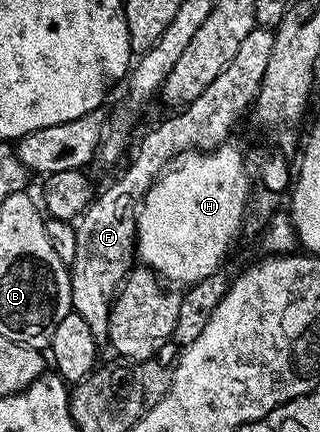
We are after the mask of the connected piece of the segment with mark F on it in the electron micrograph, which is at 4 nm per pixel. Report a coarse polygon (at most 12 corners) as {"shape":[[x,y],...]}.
{"shape":[[274,31],[247,32],[195,101],[147,131],[75,226],[72,313],[99,340],[135,266],[137,212],[175,156],[230,141]]}

